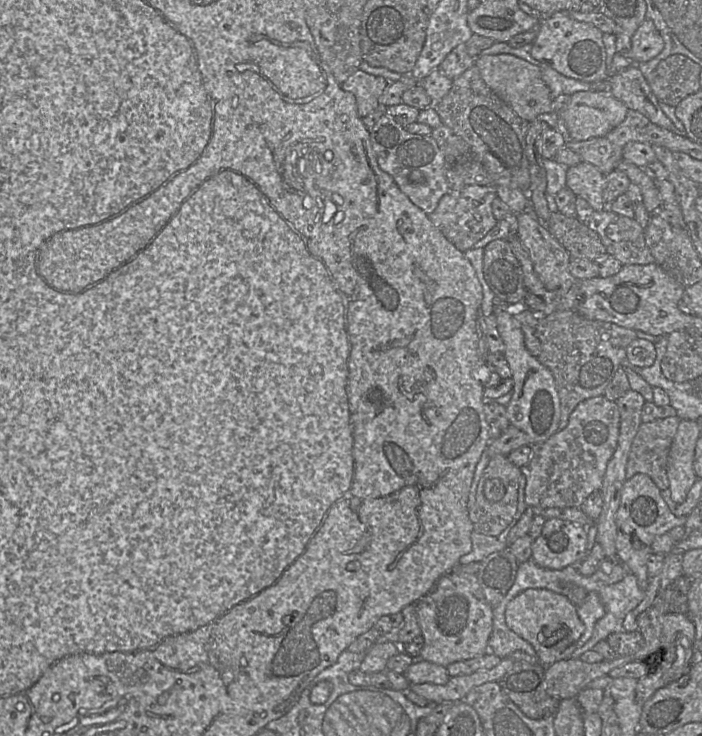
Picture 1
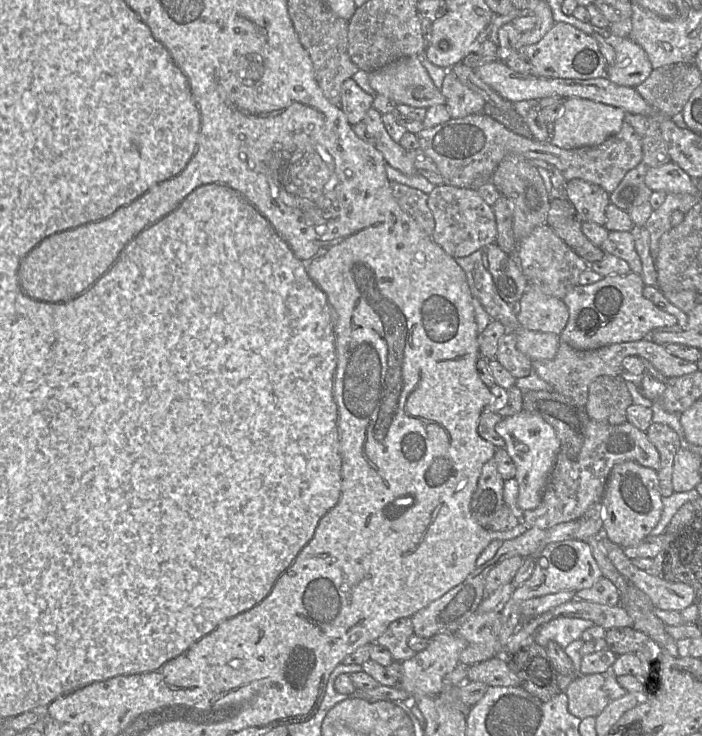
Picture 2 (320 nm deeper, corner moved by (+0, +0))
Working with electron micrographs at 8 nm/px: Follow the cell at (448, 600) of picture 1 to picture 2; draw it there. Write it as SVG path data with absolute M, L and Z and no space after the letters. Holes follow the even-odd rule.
M437 634L430 638L426 649L419 651L412 658L401 662L402 677L398 682L400 688L411 696L438 696L443 689L443 679L459 664L460 653L466 648L466 641L456 634Z

